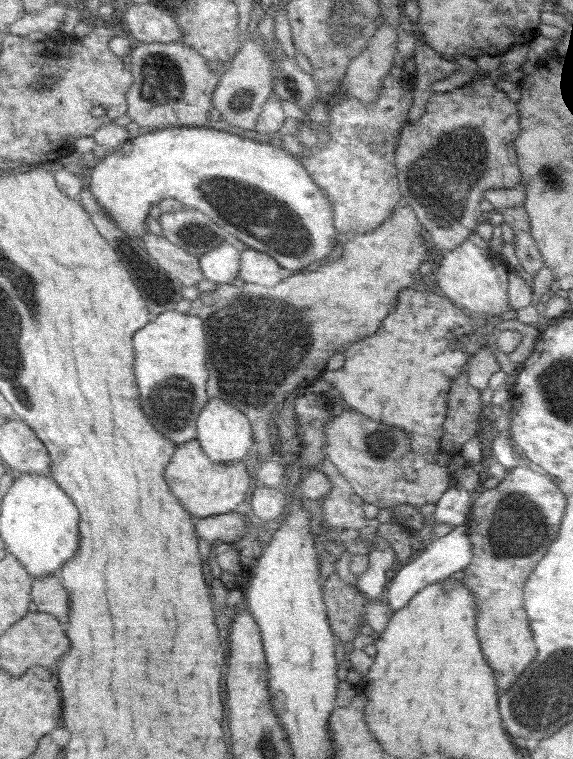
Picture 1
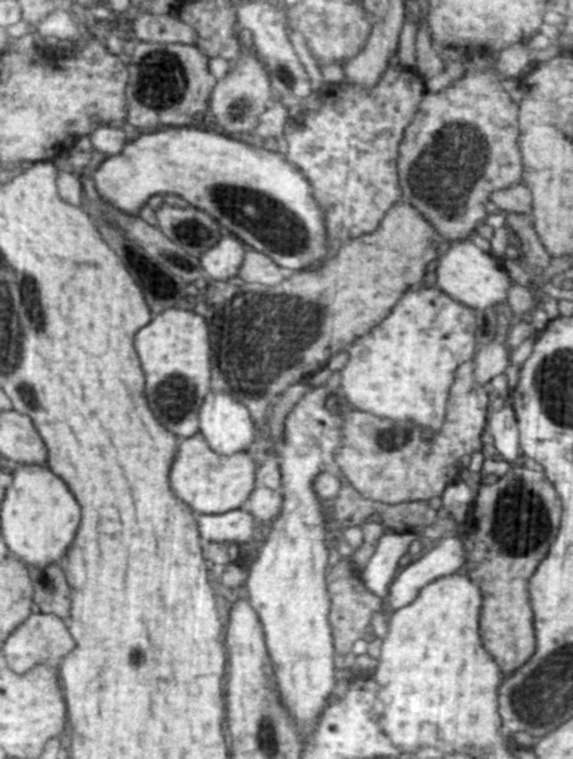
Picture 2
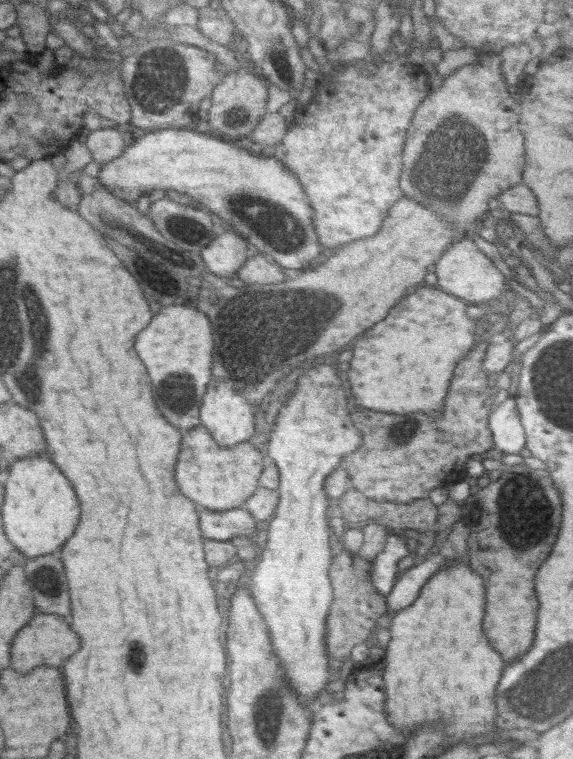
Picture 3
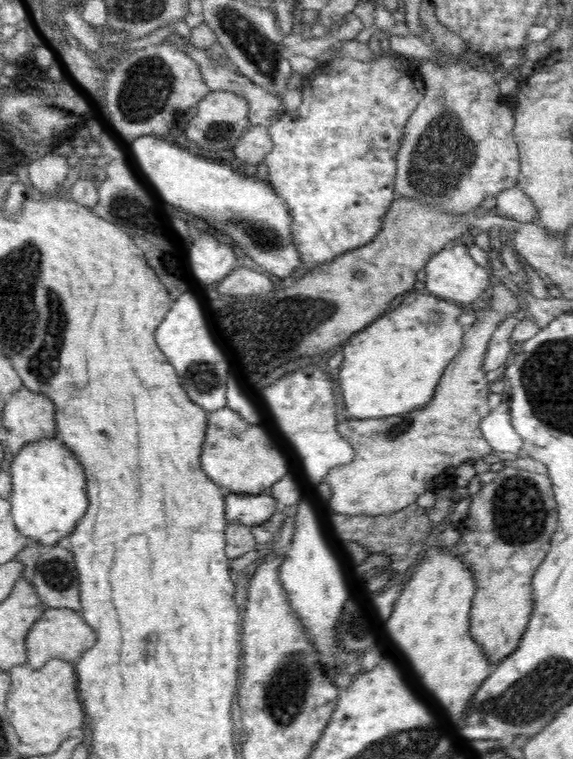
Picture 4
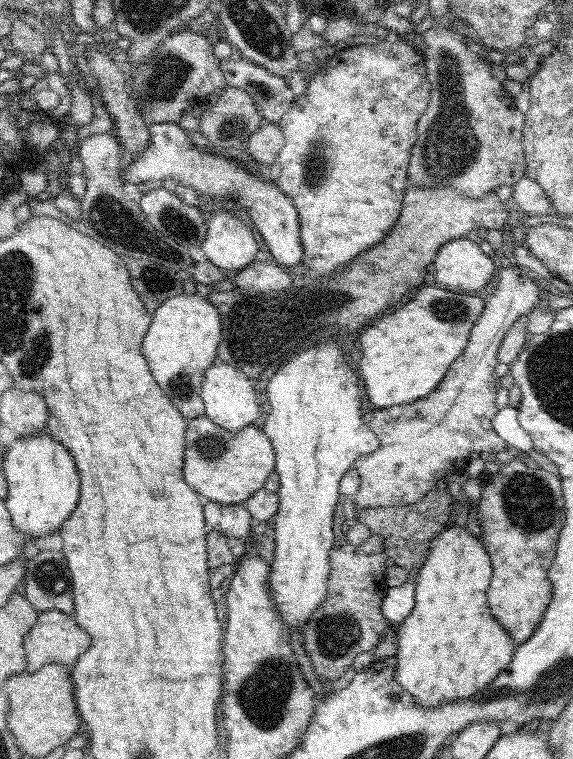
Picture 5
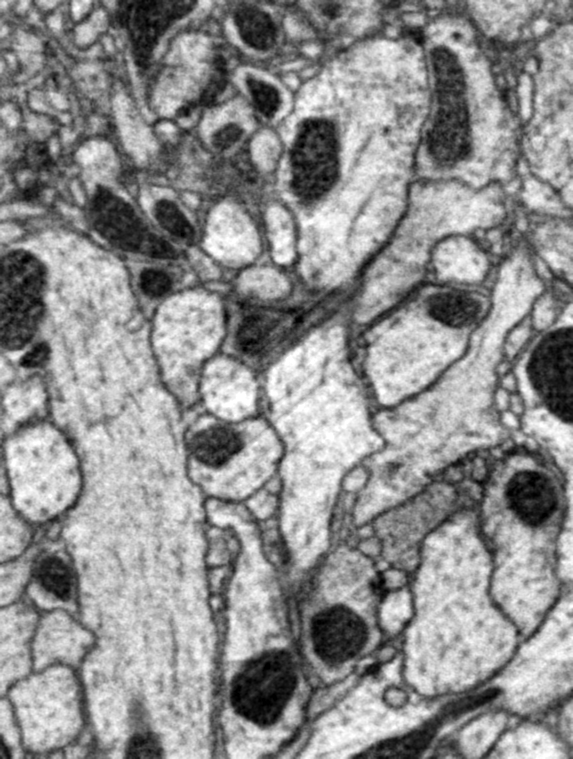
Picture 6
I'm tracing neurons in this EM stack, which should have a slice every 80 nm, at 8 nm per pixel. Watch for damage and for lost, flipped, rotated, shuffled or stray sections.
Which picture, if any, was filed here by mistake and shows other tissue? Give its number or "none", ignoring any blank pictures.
none

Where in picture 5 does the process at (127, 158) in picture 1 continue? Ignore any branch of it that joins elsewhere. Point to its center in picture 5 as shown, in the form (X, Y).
(171, 155)

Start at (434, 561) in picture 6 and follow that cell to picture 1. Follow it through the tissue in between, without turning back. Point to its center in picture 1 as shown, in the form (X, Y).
(432, 699)

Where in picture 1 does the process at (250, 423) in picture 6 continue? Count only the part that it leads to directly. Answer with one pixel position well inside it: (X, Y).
(206, 489)

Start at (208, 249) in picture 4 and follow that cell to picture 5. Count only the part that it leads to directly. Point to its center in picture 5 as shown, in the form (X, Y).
(231, 244)

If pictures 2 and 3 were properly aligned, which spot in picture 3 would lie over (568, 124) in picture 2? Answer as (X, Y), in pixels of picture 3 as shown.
(568, 124)

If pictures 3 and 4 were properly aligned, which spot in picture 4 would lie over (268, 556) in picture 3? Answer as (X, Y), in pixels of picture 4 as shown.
(292, 542)

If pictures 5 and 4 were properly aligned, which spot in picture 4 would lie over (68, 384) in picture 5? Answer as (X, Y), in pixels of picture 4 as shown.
(82, 376)

